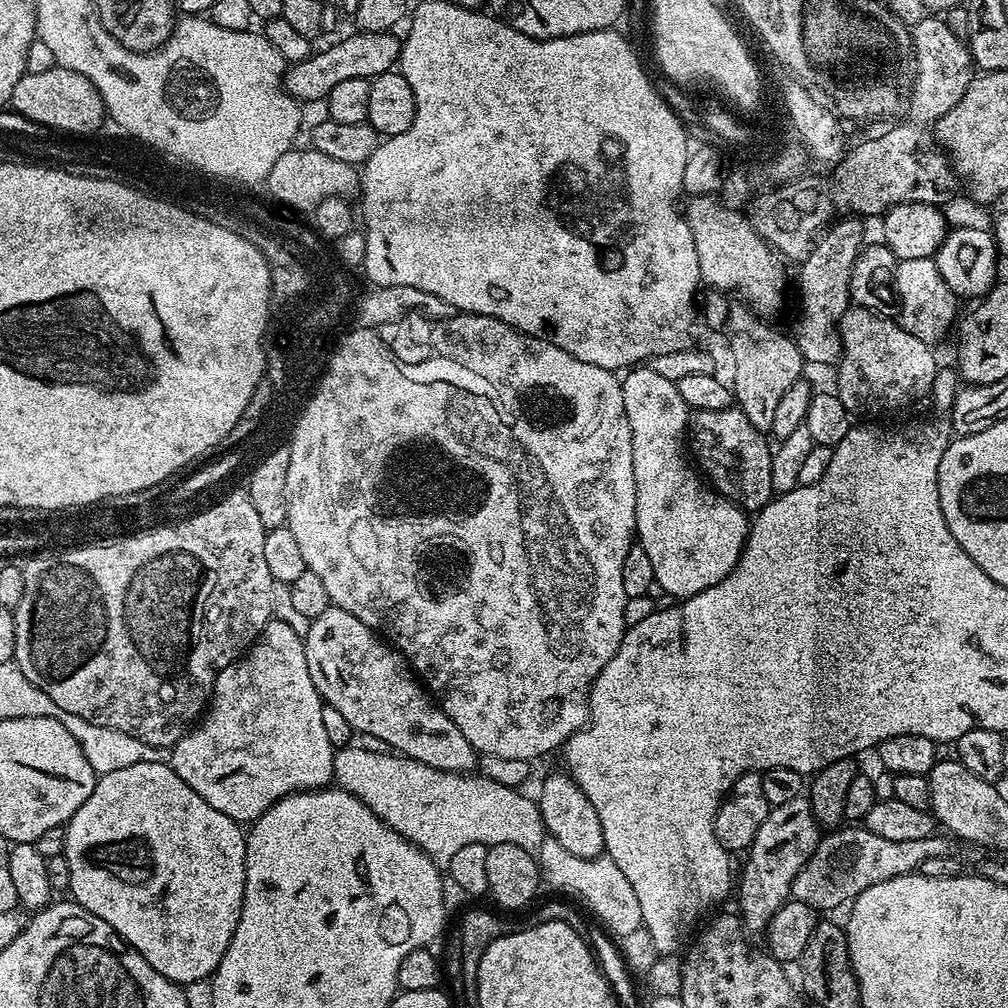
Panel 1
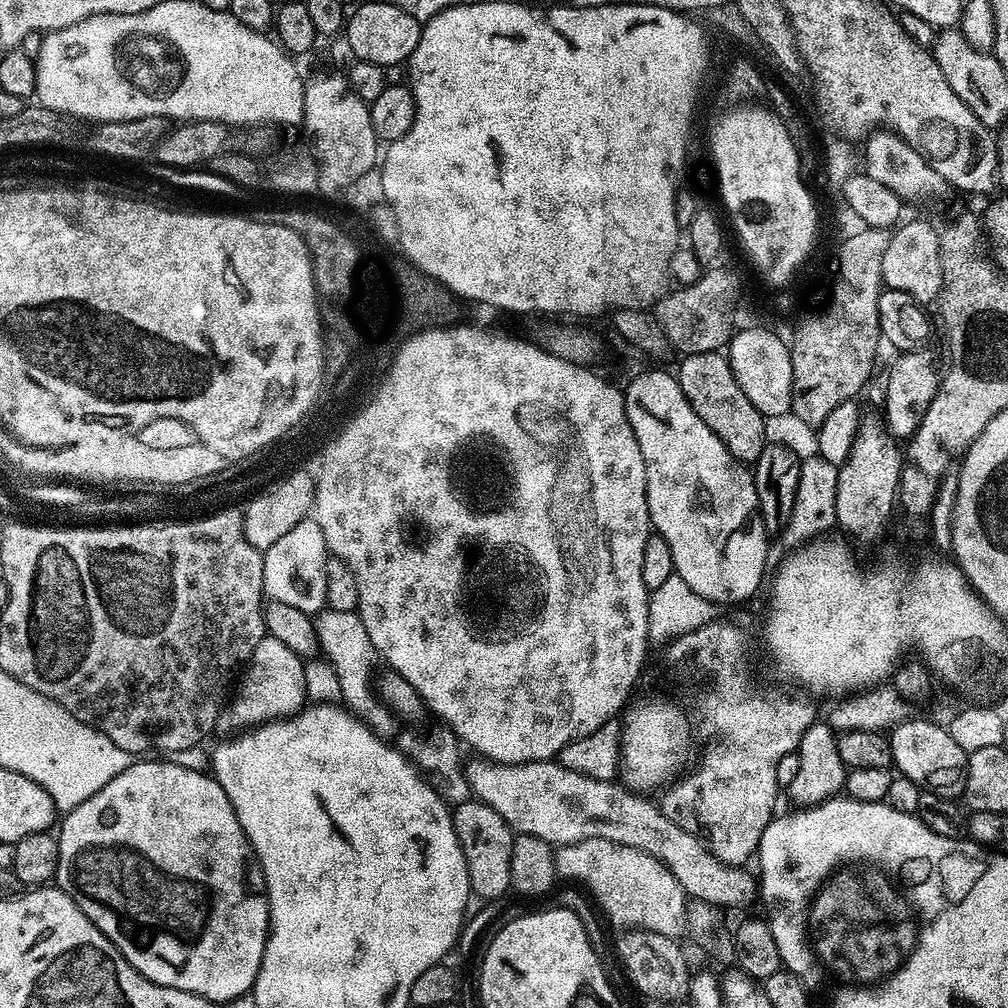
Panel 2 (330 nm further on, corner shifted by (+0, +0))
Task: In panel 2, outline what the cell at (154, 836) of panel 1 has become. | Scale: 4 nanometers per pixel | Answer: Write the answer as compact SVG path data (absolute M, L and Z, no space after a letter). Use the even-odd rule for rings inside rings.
M152 758L141 759L144 760L141 764L140 761L133 762L126 770L122 770L122 774L110 778L110 782L106 782L106 786L102 786L102 790L98 790L98 794L86 798L86 802L82 802L76 808L70 809L63 819L59 821L58 829L60 828L60 832L58 831L58 839L60 849L58 850L58 870L54 877L55 883L64 893L71 896L72 901L82 910L82 914L86 914L86 918L90 918L90 922L94 922L94 926L98 926L98 930L102 930L102 934L106 934L106 938L110 938L110 942L114 942L114 946L123 954L126 962L130 962L130 966L134 966L134 970L138 970L150 982L154 982L158 986L186 990L190 994L198 994L202 998L213 1002L219 1002L219 1000L221 1002L227 1002L239 996L247 997L251 993L254 982L258 978L258 970L262 966L262 954L266 950L266 942L268 941L268 894L264 890L264 875L260 869L260 863L257 862L256 855L252 853L252 844L246 838L246 834L234 814L234 806L230 802L226 790L222 790L222 786L216 781L215 775L209 774L208 772L195 773L194 770L187 769L186 766L169 763L164 758L156 758L160 760L148 759Z

